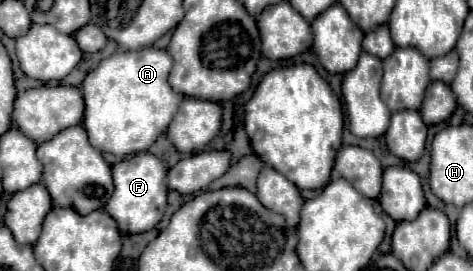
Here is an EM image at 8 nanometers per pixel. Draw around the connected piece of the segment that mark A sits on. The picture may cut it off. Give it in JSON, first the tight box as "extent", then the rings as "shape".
{"extent":[80,48,184,156],"shape":[[[144,48],[138,52],[118,50],[90,70],[80,86],[86,102],[84,128],[90,144],[116,156],[148,150],[154,140],[166,132],[178,104],[184,98],[168,84],[170,68],[172,56],[168,50]]]}

